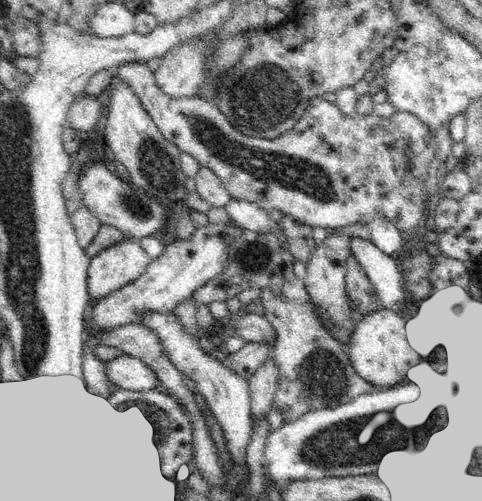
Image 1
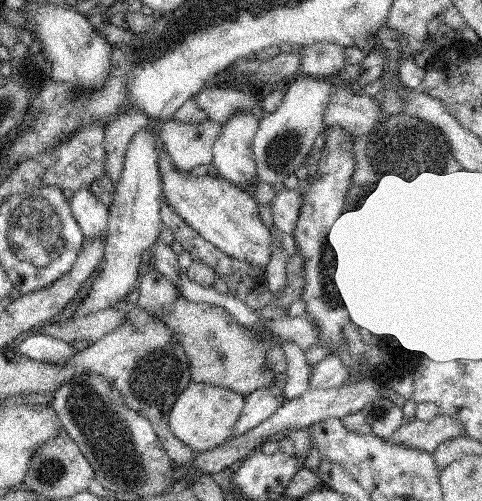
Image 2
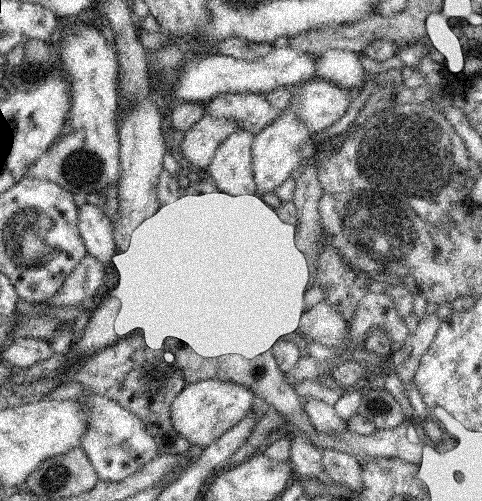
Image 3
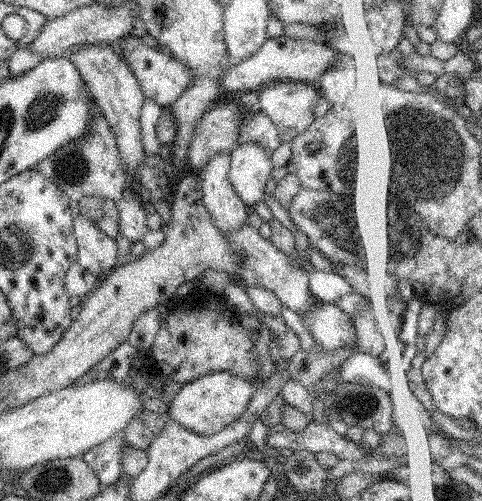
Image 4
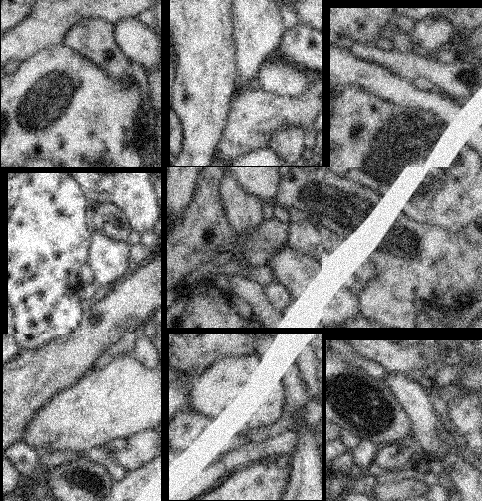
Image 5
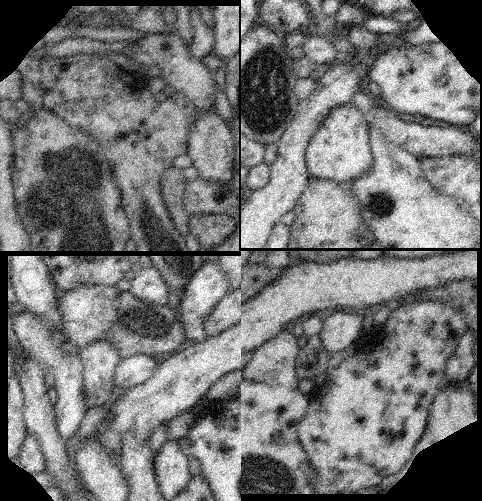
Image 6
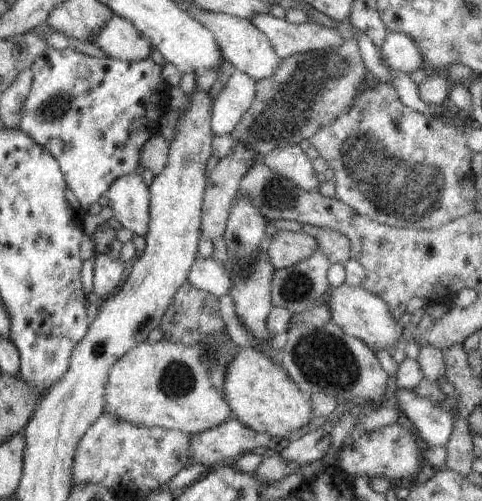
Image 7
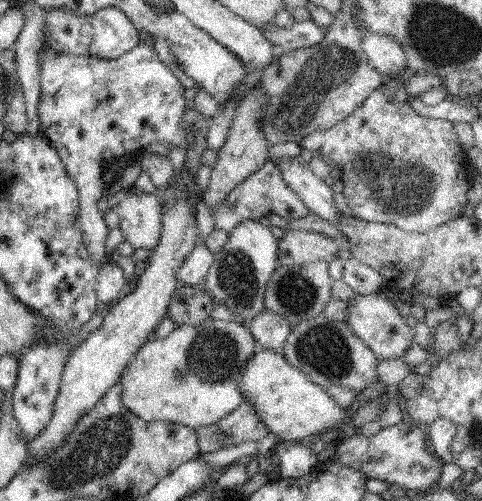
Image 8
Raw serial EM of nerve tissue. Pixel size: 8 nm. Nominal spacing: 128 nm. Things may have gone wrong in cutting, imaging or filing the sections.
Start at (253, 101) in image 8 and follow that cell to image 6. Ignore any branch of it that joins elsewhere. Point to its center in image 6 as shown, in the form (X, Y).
(241, 284)

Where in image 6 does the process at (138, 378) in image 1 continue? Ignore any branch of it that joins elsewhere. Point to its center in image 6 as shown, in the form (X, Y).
(341, 329)

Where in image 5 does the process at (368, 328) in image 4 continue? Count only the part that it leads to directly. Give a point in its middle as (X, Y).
(411, 261)

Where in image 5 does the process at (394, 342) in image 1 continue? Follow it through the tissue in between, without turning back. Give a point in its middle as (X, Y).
(233, 388)

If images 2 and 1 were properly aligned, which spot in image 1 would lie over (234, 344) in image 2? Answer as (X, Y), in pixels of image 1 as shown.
(325, 293)

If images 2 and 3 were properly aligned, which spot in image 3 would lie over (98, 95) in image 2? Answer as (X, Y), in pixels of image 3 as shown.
(98, 95)

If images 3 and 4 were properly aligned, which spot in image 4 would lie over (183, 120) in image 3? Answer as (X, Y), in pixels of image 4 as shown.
(171, 122)

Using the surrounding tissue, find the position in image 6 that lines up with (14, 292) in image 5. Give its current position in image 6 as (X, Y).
(423, 378)

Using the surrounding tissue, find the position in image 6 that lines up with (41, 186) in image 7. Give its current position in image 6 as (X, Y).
(327, 432)

